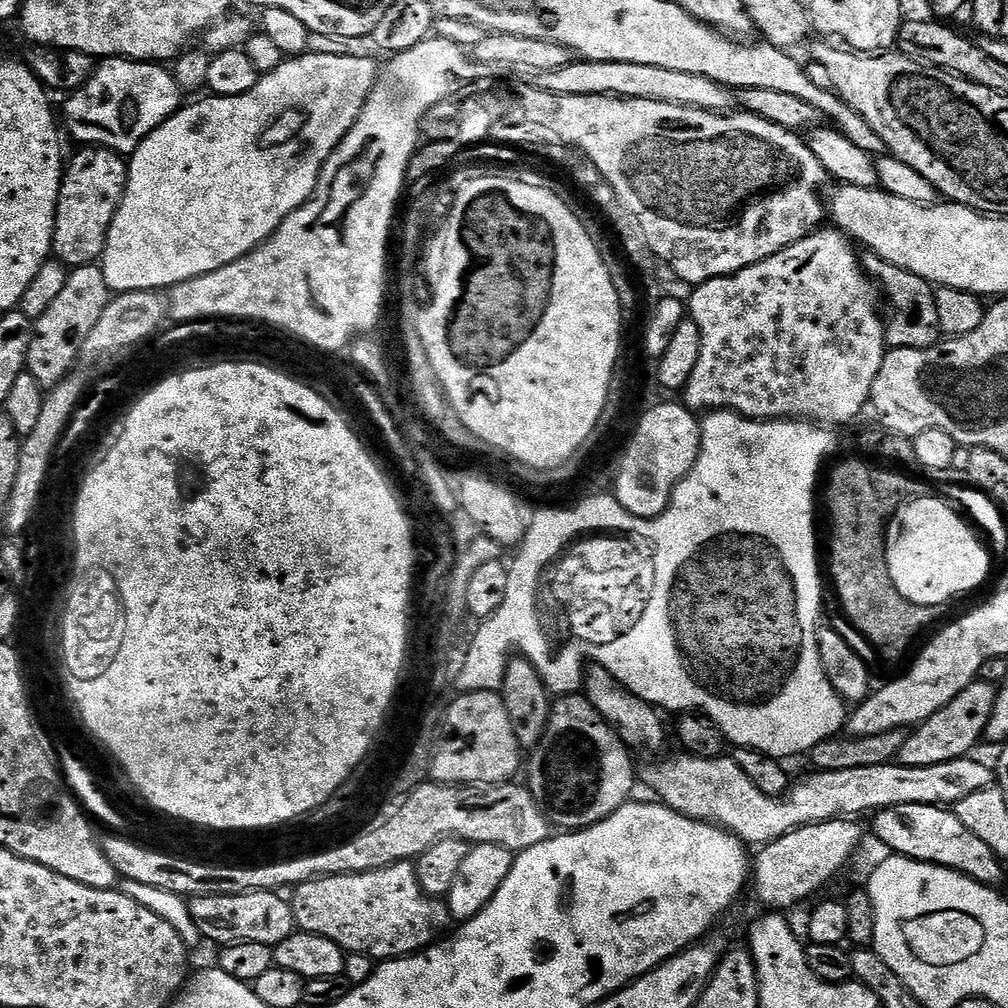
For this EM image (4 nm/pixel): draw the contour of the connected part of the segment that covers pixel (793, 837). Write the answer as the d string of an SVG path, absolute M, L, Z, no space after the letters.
M855 819L823 820L821 824L808 824L805 828L796 828L782 838L763 845L760 852L755 853L754 863L750 868L750 888L756 891L756 896L765 904L768 910L784 910L803 902L807 896L812 896L823 884L828 884L844 868L844 863L856 852L860 844L860 828Z

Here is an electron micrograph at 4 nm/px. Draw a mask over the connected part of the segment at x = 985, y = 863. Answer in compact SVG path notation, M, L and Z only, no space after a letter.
M903 804L902 806L890 806L871 817L872 832L885 844L889 853L905 856L911 860L917 860L920 864L936 864L939 868L948 868L952 872L960 872L964 876L977 880L987 888L999 889L1004 880L1005 861L1001 860L974 830L969 830L966 825L956 817L955 811L938 804Z

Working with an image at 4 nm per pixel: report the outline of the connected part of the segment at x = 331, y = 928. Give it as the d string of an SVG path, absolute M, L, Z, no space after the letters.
M411 863L391 864L385 868L379 868L373 872L359 872L358 874L342 874L341 876L319 876L316 880L308 880L305 884L296 885L296 893L291 904L296 919L296 927L299 931L310 934L322 934L322 938L330 938L330 942L338 942L338 946L348 954L362 954L368 956L374 962L397 960L400 956L415 956L417 952L424 951L429 944L437 939L436 936L447 924L450 924L447 903L443 899L428 896L422 890L422 886L416 877L416 869Z

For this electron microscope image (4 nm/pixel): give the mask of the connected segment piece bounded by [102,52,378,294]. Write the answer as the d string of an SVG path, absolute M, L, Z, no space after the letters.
M308 52L293 55L285 59L273 72L261 75L259 82L246 94L237 96L209 95L208 100L200 100L197 104L185 103L162 126L158 126L131 153L128 164L128 189L124 192L124 201L116 211L114 222L110 226L108 241L104 247L102 267L106 274L106 286L116 294L122 292L150 292L153 290L171 290L175 284L186 282L190 278L198 278L202 274L210 274L214 270L222 270L222 266L230 266L230 262L238 262L255 248L259 248L265 240L276 233L276 227L288 217L298 206L302 206L310 198L314 186L320 177L320 171L330 154L342 142L342 138L354 126L362 106L367 102L376 85L378 64L371 55L366 58L350 58L334 54L318 54Z

